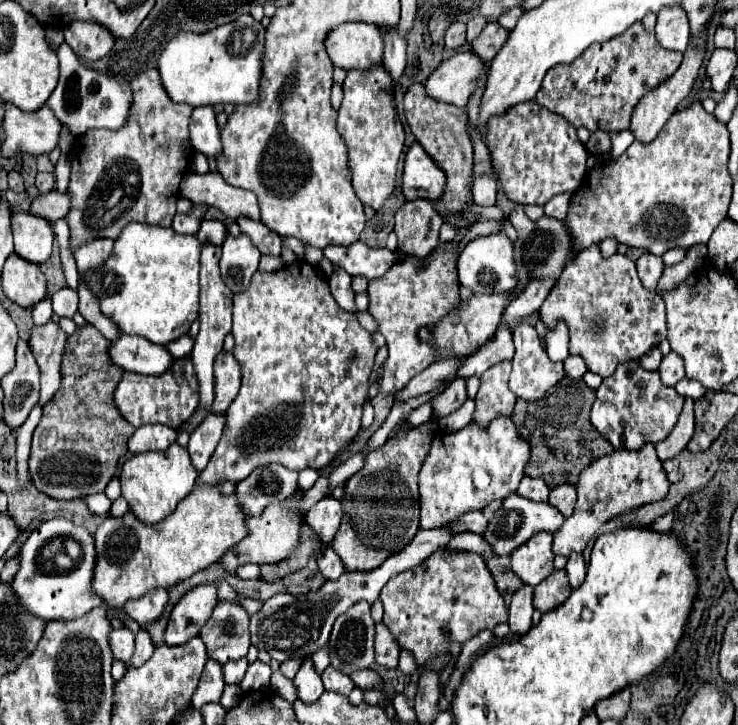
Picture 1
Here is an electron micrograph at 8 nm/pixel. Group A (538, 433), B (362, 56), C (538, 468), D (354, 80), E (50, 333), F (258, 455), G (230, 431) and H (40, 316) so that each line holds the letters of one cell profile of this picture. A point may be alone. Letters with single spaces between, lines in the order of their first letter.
A C
B
D
E
F G
H

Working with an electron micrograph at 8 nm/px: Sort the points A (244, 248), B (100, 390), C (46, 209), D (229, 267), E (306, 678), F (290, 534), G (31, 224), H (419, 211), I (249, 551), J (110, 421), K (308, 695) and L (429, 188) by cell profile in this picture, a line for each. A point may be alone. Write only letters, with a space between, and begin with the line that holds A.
A D
B J
C
E K
F I
G
H
L

